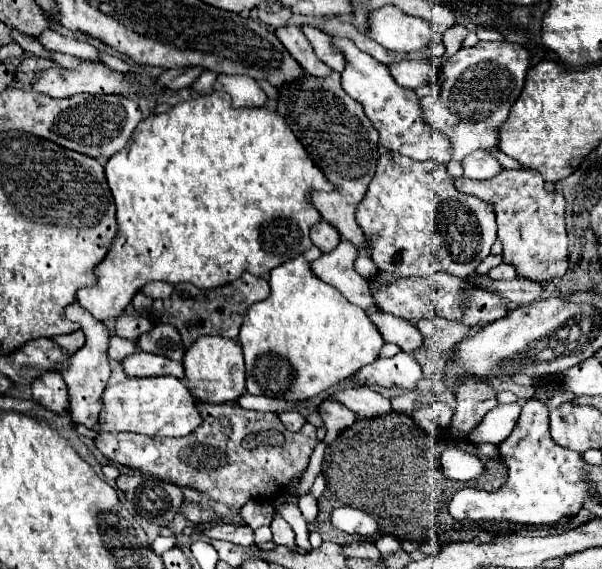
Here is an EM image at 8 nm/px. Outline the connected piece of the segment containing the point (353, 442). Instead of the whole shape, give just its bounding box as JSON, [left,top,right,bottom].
[310,413,516,547]

